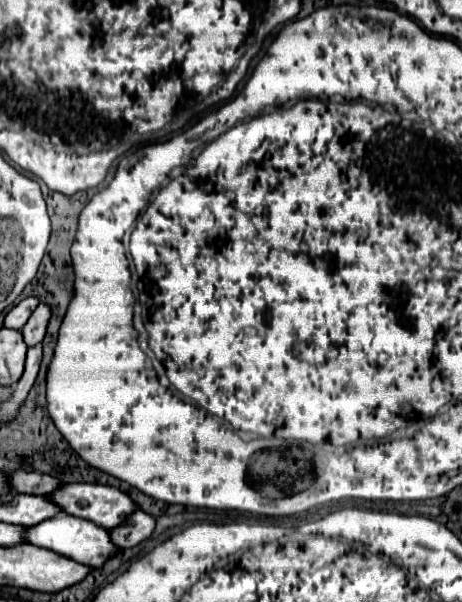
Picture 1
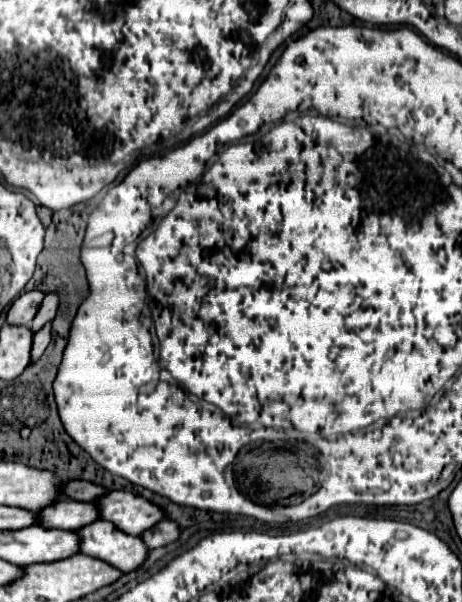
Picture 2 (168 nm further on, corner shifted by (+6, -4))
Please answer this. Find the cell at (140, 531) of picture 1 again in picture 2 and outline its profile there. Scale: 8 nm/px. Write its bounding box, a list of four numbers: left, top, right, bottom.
[143,520,181,548]

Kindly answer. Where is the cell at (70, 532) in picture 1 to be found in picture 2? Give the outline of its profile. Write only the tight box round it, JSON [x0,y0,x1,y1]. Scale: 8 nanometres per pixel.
[77,520,149,572]

